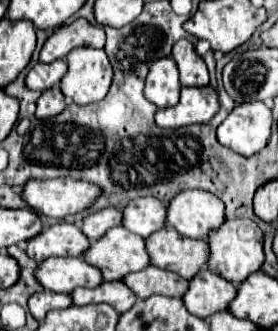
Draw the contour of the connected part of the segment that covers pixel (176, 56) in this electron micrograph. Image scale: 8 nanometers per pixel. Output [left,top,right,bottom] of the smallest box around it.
[172,39,208,87]

